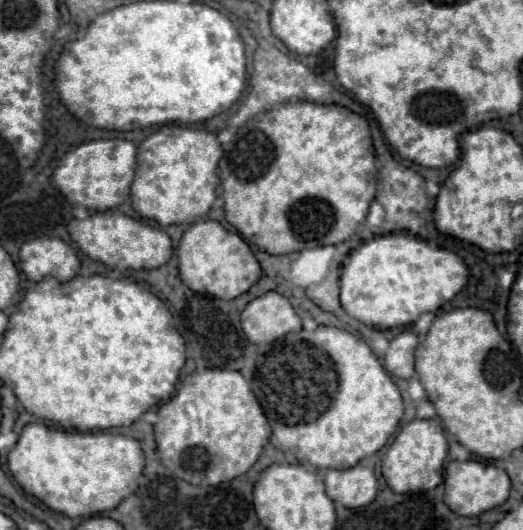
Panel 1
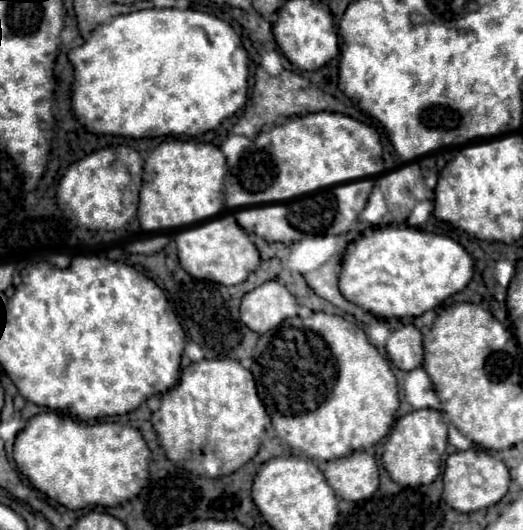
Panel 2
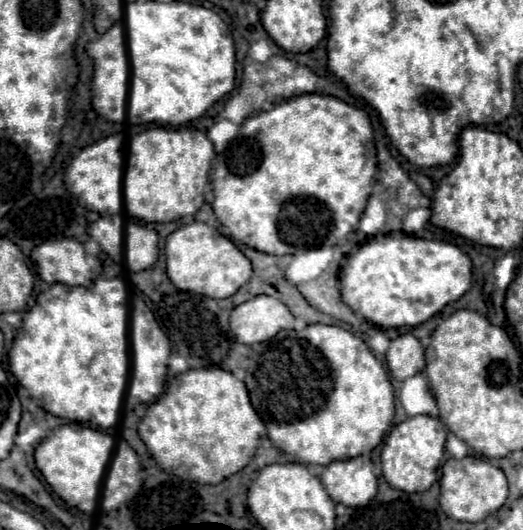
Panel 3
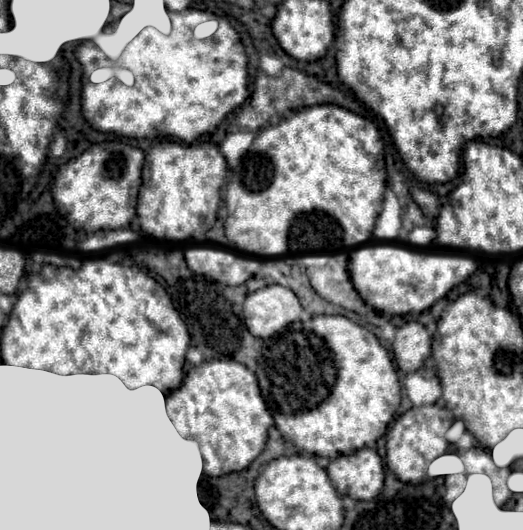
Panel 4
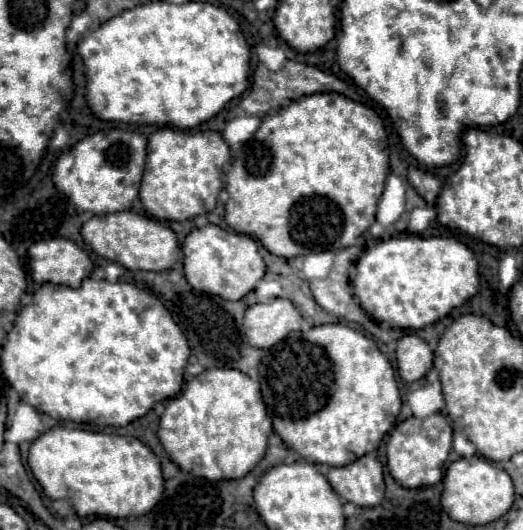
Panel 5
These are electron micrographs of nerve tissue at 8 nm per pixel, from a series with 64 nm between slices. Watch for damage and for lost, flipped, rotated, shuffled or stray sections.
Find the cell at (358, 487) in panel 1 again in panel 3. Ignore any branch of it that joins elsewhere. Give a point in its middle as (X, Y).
(352, 483)

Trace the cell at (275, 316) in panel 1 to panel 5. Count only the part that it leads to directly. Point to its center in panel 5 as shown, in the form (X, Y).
(265, 324)

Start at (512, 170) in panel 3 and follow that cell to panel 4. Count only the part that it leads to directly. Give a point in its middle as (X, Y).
(492, 217)

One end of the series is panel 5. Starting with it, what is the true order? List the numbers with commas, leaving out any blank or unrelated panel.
5, 4, 3, 2, 1

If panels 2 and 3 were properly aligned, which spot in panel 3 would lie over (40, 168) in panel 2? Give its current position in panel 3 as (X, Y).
(48, 154)

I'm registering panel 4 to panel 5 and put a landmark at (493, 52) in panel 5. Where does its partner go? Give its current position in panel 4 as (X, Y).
(493, 58)

